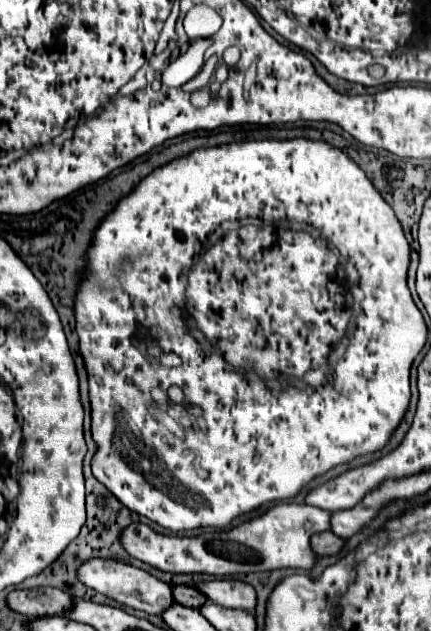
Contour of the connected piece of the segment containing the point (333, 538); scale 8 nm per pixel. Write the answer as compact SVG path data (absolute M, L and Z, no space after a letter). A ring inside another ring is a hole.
M327 531L327 533L317 533L311 539L311 547L317 555L337 555L345 545L345 539L337 537L335 533Z

